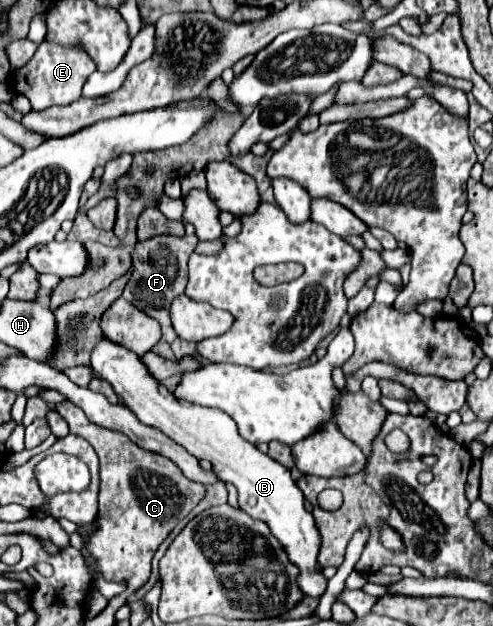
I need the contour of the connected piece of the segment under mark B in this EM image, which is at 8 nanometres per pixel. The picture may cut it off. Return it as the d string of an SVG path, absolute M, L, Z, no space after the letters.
M101 336L91 352L93 370L107 382L111 382L115 394L121 398L121 404L133 410L143 424L159 428L171 440L181 444L189 454L199 460L209 460L213 464L215 476L223 482L231 482L239 494L239 508L243 508L251 518L263 520L271 534L281 542L289 560L299 568L297 584L305 596L319 598L327 590L327 578L321 574L317 554L321 550L321 534L315 526L313 514L303 508L303 492L293 482L289 470L263 454L251 442L245 442L231 416L217 408L203 408L187 400L179 400L167 390L159 380L151 378L147 366L135 352L111 342Z

